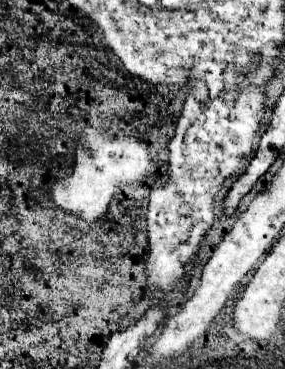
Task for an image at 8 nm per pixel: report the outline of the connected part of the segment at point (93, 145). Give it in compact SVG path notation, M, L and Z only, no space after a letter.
M87 128L85 146L77 148L77 162L71 174L63 180L57 180L51 196L57 206L79 216L87 224L95 226L107 212L111 198L129 182L143 182L153 174L153 160L147 150L147 142L139 136L107 136L103 130Z

